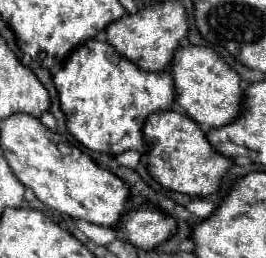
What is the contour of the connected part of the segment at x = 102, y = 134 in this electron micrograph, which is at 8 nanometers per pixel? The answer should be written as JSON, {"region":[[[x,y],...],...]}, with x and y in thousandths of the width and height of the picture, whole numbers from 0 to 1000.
{"region":[[[342,147],[342,155],[312,163],[305,178],[289,178],[252,217],[237,256],[207,287],[192,279],[192,310],[222,364],[222,395],[229,395],[237,442],[244,442],[244,481],[252,481],[259,519],[297,558],[312,558],[320,574],[357,581],[357,589],[447,597],[447,589],[477,589],[477,581],[515,581],[538,597],[553,581],[553,566],[538,558],[538,527],[530,527],[545,457],[575,434],[635,426],[650,411],[650,310],[635,310],[635,279],[523,271],[508,248],[492,248],[485,233],[447,217],[447,202],[425,194],[425,178],[410,178],[387,147]]]}

